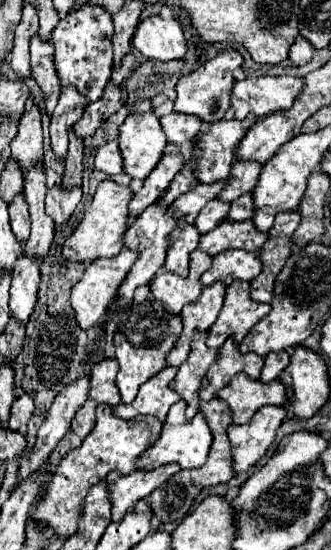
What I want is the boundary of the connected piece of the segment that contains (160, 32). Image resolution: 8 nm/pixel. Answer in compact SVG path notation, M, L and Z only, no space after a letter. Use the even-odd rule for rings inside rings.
M149 16L139 22L133 34L133 46L149 60L179 60L187 54L187 40L177 20L163 20L161 16Z

